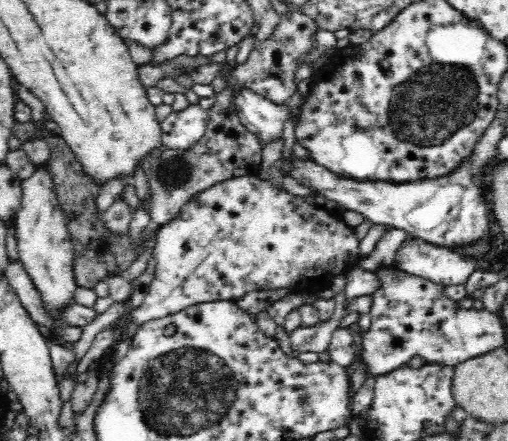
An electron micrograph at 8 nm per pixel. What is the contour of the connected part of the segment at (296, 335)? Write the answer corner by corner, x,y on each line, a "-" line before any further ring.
340,274
332,280
330,287
335,299
335,309
333,315
327,321
321,321
317,325
309,327
294,328
288,332
291,347
296,353
316,352
322,353
328,349
332,333
340,328
342,319
347,316
345,295
346,274

